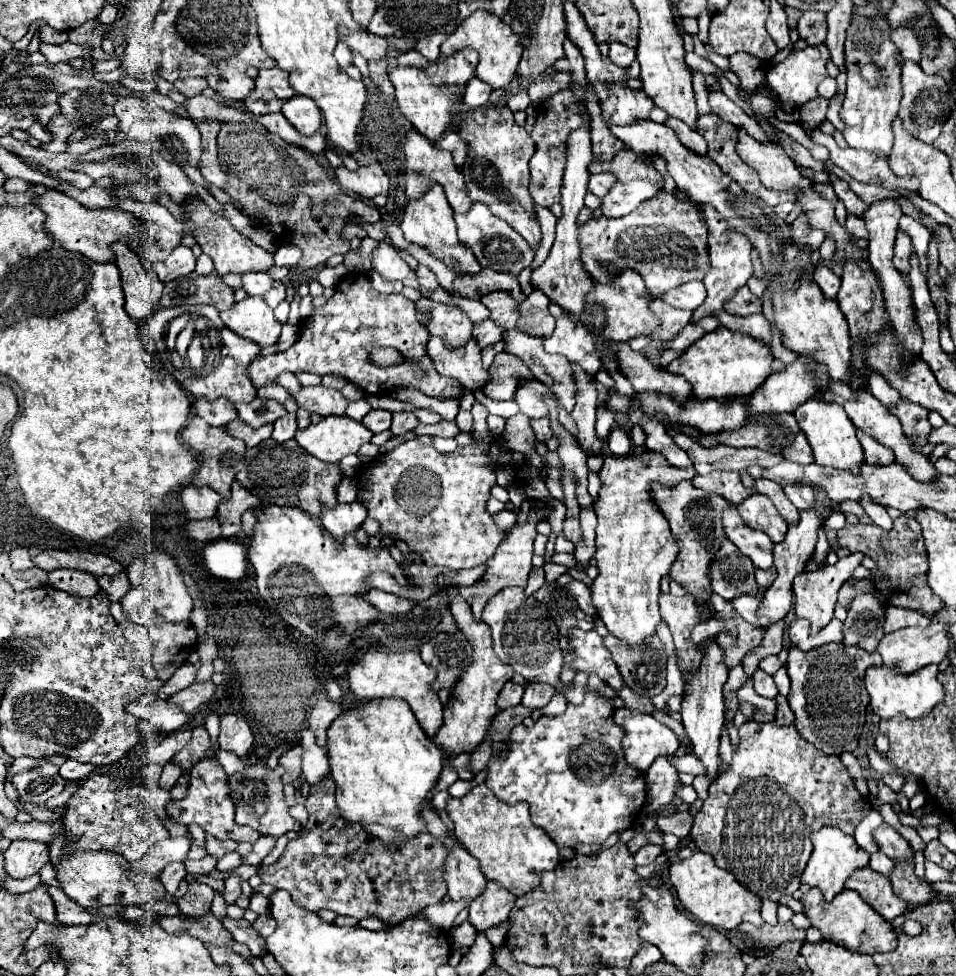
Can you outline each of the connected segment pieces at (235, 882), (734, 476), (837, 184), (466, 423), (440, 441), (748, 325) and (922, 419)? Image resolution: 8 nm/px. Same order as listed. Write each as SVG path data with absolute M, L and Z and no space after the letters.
M230 875L230 877L226 879L226 893L224 893L224 899L226 899L228 905L232 905L232 903L242 895L240 883L242 883L242 877L240 877L240 875Z
M712 471L708 475L696 475L692 483L706 493L718 493L730 505L740 505L748 495L754 493L754 489L746 489L740 483L740 475L734 471Z
M830 175L830 177L832 177L832 187L836 191L836 197L846 205L846 211L852 213L852 215L856 215L856 217L862 217L868 205L848 187L846 181L842 181L842 179L834 177L834 175Z
M462 409L456 417L456 425L460 427L461 432L470 433L472 431L472 413Z
M431 436L431 438L432 438L432 443L434 444L434 448L439 452L451 453L459 448L455 438L444 439L436 436Z
M726 311L716 313L716 317L720 319L722 325L726 325L730 331L736 333L748 333L754 339L764 341L766 345L770 345L772 341L772 329L770 329L770 321L760 313L760 315L752 315L752 317L736 317L730 315Z
M904 401L898 407L890 409L890 413L894 413L900 419L904 433L908 437L912 437L916 441L916 445L920 445L920 447L926 445L928 433L932 431L932 425L928 423L928 409L916 405L916 403Z

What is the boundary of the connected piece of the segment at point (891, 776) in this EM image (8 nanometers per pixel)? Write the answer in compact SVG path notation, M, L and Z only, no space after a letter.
M886 773L886 775L882 777L882 781L884 781L888 787L892 787L894 791L900 791L900 787L906 783L906 777L900 775L900 773Z

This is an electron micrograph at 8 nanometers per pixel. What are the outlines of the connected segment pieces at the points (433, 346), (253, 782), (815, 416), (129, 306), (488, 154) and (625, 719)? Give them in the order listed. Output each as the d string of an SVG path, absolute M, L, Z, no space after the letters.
M432 335L426 345L426 353L432 359L436 371L440 375L458 379L464 387L484 387L490 381L490 375L482 369L480 347L474 339L470 339L464 347L452 349L444 345L442 337Z
M266 765L248 769L248 779L242 791L242 803L236 805L236 823L248 825L262 835L274 835L274 837L280 837L288 831L300 831L302 825L290 817L290 807L286 805L282 773L284 769L280 769L280 765L272 771L268 771Z
M812 399L812 401L806 401L804 405L800 405L800 409L794 411L794 417L814 451L814 463L830 465L834 469L850 469L854 473L860 471L864 453L856 439L856 427L852 425L852 421L848 421L842 405Z
M126 243L112 245L114 263L122 275L122 289L126 299L126 313L136 321L146 321L158 307L162 295L162 281L154 271L146 271L132 249Z
M462 105L460 113L460 133L470 143L468 159L462 165L468 197L472 197L472 201L484 201L496 217L504 219L512 229L516 229L532 249L538 249L542 241L540 223L534 211L528 213L528 203L534 203L528 193L528 161L536 149L532 137L514 121L514 115L506 105L476 109Z
M618 709L616 717L618 717L618 723L626 731L622 739L622 747L630 749L626 751L624 757L638 771L646 773L656 757L674 755L678 751L680 741L676 733L668 729L666 725L658 723L648 713Z

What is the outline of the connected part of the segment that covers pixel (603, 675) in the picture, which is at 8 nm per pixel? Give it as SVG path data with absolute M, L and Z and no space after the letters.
M580 627L570 629L568 637L568 653L564 653L564 663L570 663L574 671L586 671L596 673L602 681L606 681L610 687L620 691L624 687L624 679L618 673L616 663L612 661L612 655L602 643L602 637L592 631L582 631Z

